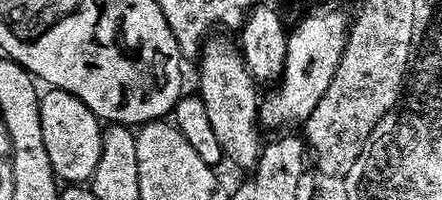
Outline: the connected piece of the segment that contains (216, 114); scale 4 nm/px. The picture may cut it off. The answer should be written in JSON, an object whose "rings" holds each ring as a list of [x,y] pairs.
{"rings":[[[210,36],[205,39],[199,63],[201,62],[201,90],[199,96],[203,100],[203,108],[207,108],[207,117],[211,119],[211,128],[221,145],[222,155],[229,158],[245,172],[252,171],[261,156],[263,145],[262,131],[258,123],[259,93],[251,72],[241,55],[238,43],[229,38]]]}

